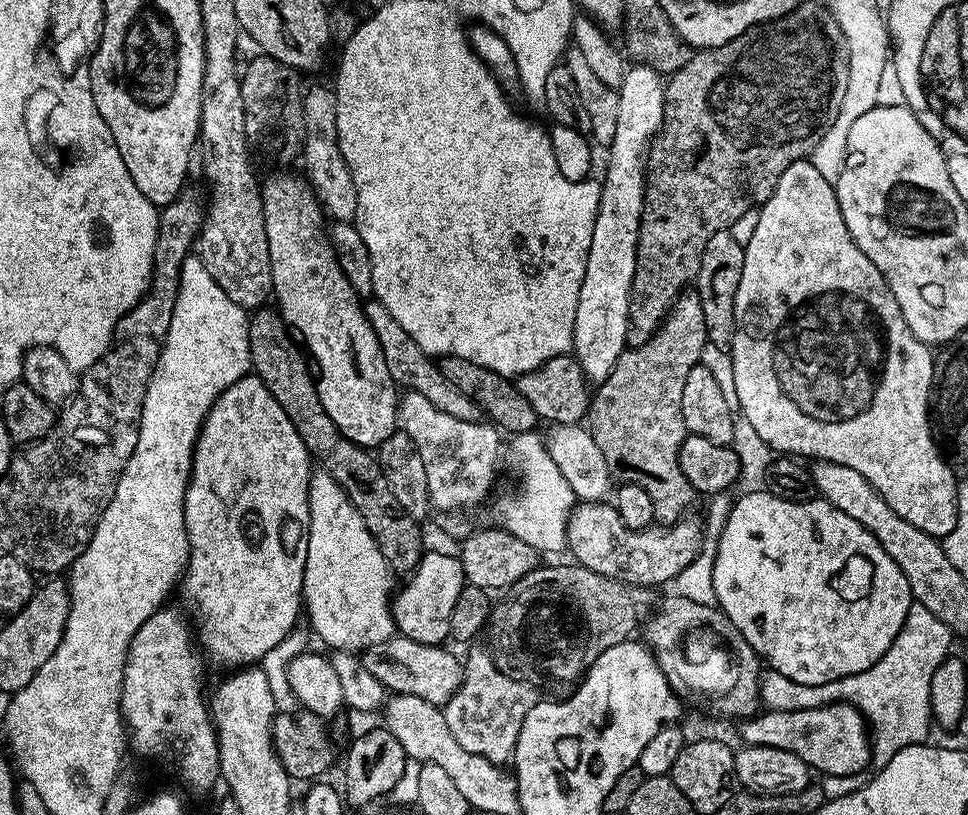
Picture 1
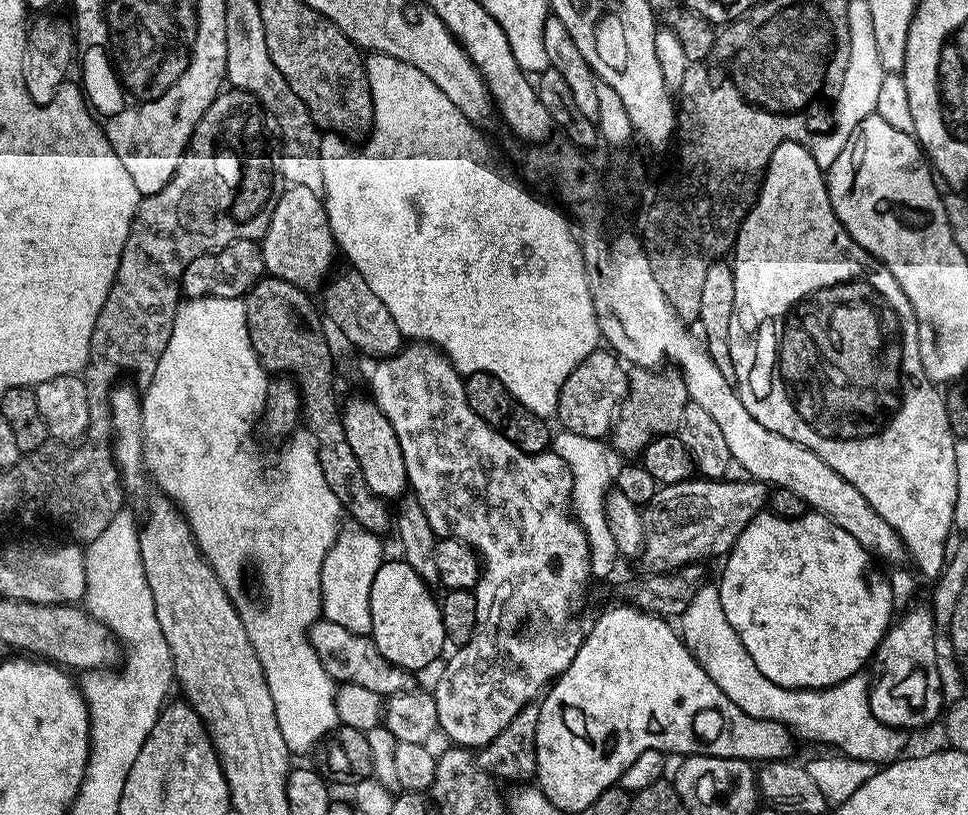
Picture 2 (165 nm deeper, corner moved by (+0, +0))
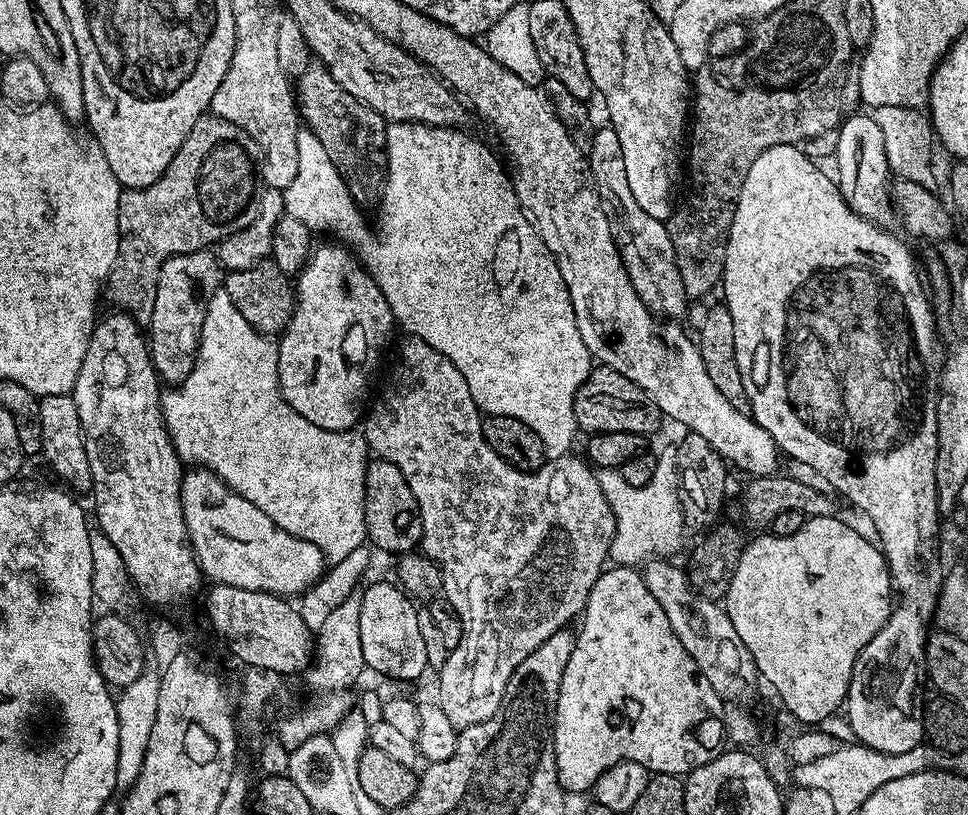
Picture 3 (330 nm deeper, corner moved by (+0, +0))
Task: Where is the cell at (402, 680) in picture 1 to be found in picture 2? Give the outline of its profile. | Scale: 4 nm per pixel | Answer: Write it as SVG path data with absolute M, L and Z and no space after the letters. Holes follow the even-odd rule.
M321 618L313 623L307 638L314 646L313 653L318 654L318 662L322 662L329 681L366 686L366 690L374 690L374 694L378 694L381 698L413 691L413 673L408 672L405 668L394 666L389 660L382 658L371 635L359 636L346 630L346 626L338 626L338 622L330 622Z

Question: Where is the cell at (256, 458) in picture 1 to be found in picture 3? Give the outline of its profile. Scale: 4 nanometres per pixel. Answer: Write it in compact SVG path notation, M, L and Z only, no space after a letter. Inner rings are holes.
M331 243L324 244L321 248L319 245L295 277L296 305L290 322L278 336L278 378L283 403L291 406L295 412L314 414L315 419L320 422L344 420L345 426L348 427L345 429L352 430L355 429L352 428L355 424L357 427L361 423L368 379L371 378L372 371L375 370L376 363L392 336L394 321L390 306L373 276L343 243Z

